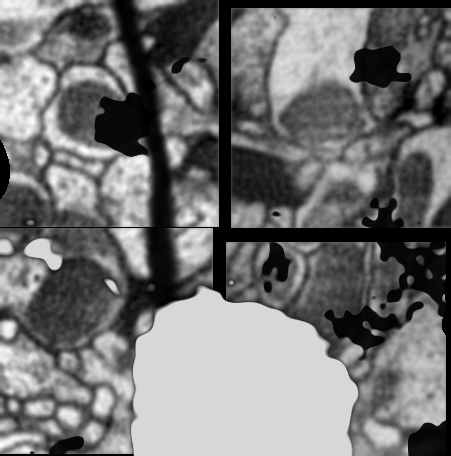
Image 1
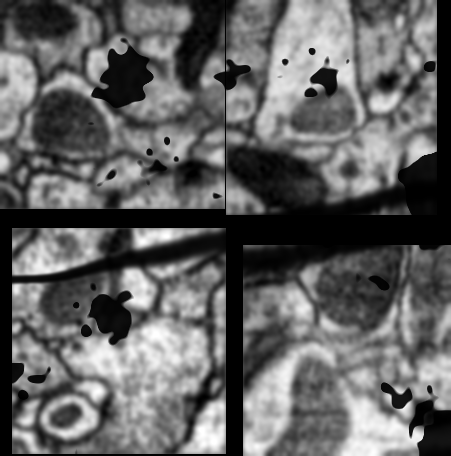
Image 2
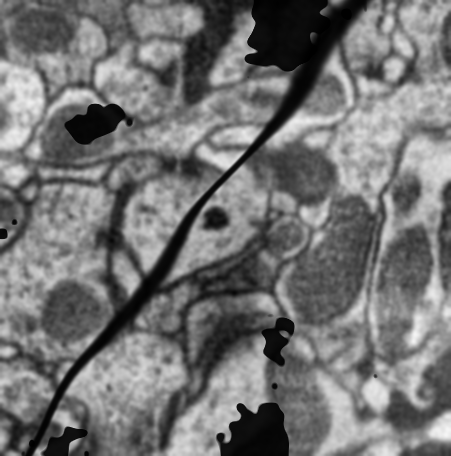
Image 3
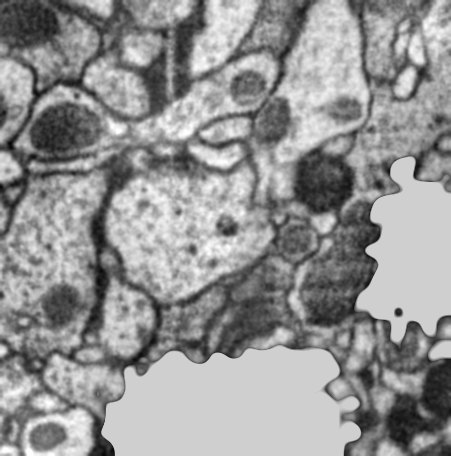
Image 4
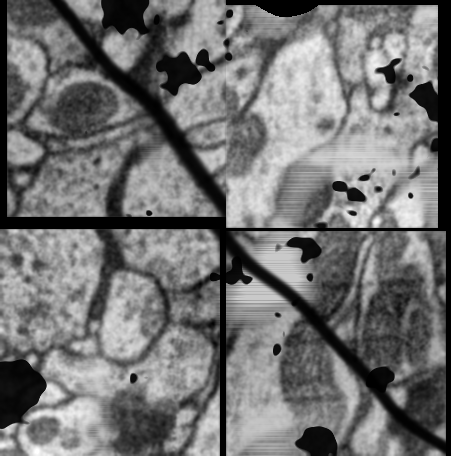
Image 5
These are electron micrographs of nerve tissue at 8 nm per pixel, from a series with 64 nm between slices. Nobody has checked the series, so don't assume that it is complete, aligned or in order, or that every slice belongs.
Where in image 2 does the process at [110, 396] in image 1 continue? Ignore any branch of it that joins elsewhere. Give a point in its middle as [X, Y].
[96, 392]

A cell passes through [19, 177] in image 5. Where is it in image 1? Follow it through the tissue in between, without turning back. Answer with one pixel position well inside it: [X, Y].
[42, 155]

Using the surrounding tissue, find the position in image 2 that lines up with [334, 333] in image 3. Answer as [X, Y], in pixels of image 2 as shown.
[360, 337]

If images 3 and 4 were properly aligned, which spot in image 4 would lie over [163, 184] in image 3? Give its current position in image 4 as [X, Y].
[155, 179]

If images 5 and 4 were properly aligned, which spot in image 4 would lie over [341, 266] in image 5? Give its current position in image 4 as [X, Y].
[358, 253]

